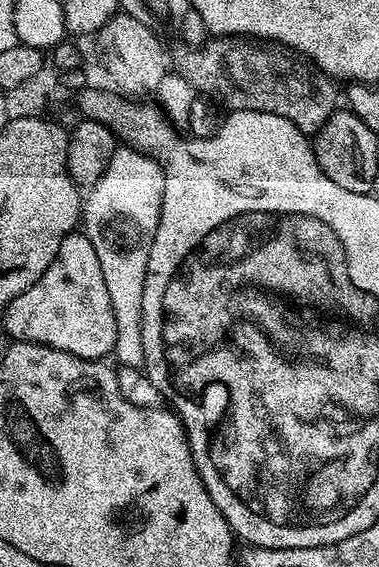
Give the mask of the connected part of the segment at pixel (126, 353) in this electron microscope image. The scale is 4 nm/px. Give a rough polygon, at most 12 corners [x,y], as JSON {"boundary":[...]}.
{"boundary":[[121,146],[83,200],[123,368],[145,362],[160,164]]}

